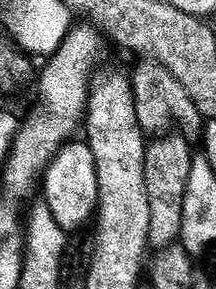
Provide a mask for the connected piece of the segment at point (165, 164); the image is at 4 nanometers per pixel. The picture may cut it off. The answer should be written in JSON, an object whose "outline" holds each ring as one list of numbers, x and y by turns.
{"outline":[[178,132,158,136,146,148,146,187,148,188,148,236,155,251,175,245,182,237,184,220,184,196,188,192,188,180,194,169,195,151,190,151,190,142]]}

